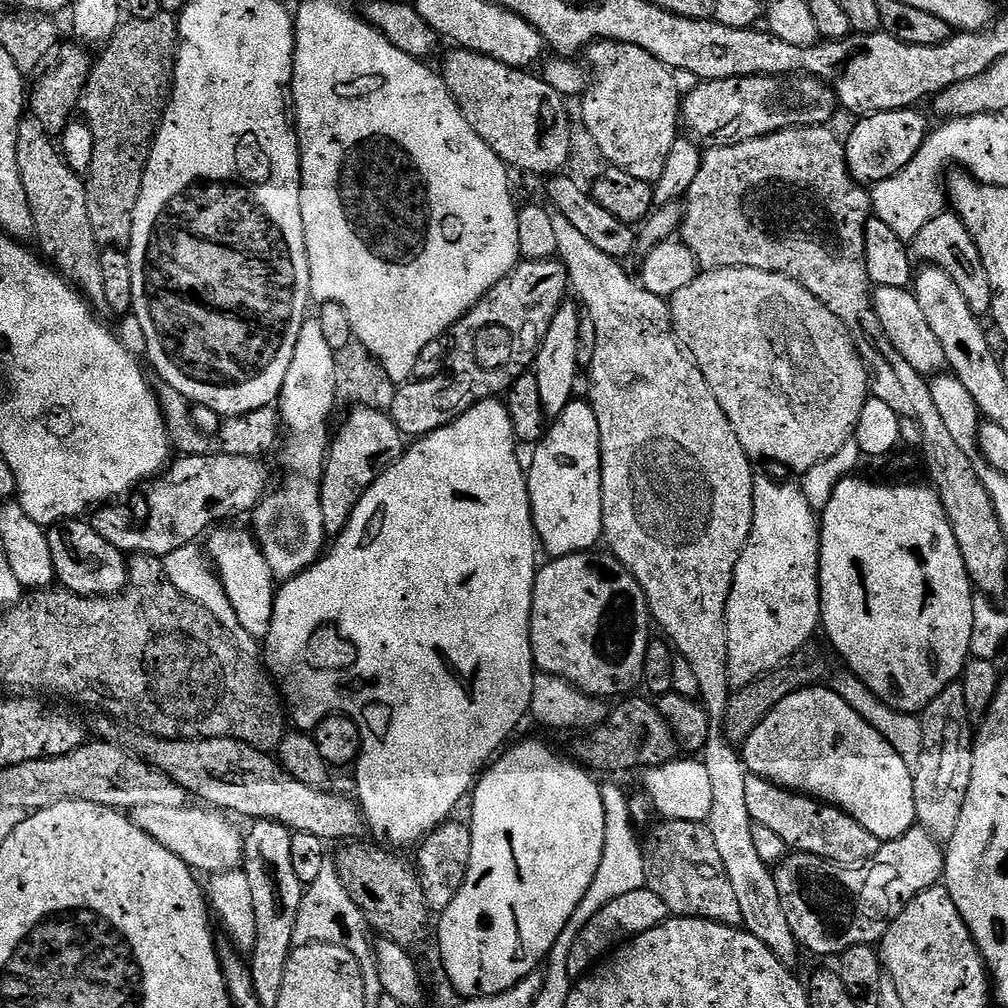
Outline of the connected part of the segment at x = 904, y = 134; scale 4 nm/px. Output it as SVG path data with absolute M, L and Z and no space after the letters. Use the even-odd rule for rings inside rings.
M915 107L899 108L889 112L874 112L855 121L856 125L849 130L844 140L846 166L858 183L875 186L886 182L886 178L894 178L907 164L927 138L930 125L922 113Z

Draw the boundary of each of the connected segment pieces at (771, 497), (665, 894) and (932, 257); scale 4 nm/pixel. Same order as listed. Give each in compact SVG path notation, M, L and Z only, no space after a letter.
M852 439L846 442L846 446L842 446L842 450L838 450L838 454L826 458L826 462L818 462L818 466L803 473L804 492L792 484L776 484L780 482L767 474L757 474L754 478L754 522L750 538L738 558L726 606L728 669L733 689L746 687L759 676L765 676L767 672L772 672L791 660L811 641L808 639L821 627L820 521L817 510L822 510L828 505L838 482L845 476L855 473L860 461L862 455L858 442Z
M661 819L659 823L660 825L642 840L646 887L654 890L654 894L658 894L662 902L666 902L673 917L689 916L699 920L713 920L731 928L741 927L744 922L742 909L738 907L734 886L730 886L730 874L726 874L726 866L722 866L722 854L718 854L718 846L714 846L714 834L710 834L707 823L665 819Z
M945 210L938 218L926 222L922 230L910 242L910 251L917 261L925 265L941 268L954 278L958 290L966 294L966 302L970 302L970 310L981 318L987 317L992 311L992 291L990 290L990 278L986 274L986 266L978 254L978 246L974 238L970 238L970 230L961 222L955 211Z

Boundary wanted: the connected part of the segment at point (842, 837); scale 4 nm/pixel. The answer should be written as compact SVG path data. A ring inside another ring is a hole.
M749 775L746 782L746 810L750 810L753 824L767 826L788 844L789 849L805 852L811 856L821 856L834 864L859 866L874 854L878 854L882 843L870 830L858 826L842 809L833 808L811 796L789 792L776 784L763 780L760 776Z

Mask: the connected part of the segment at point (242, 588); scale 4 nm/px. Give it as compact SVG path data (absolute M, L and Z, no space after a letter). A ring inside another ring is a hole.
M232 526L217 527L207 537L209 540L208 544L206 543L206 551L234 606L234 614L238 614L238 622L242 622L246 634L250 634L257 642L260 642L270 634L272 607L276 601L274 577L256 542L255 535L247 527L244 527L245 529L228 527Z

